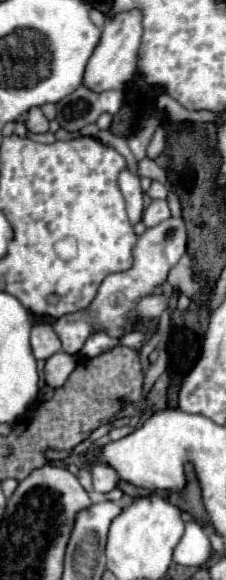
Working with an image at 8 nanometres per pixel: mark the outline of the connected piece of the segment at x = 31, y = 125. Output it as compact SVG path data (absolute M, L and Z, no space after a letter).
M35 106L33 110L27 112L27 122L25 122L25 126L27 126L27 130L33 132L33 134L43 134L43 132L49 130L49 120L43 116L41 108Z

